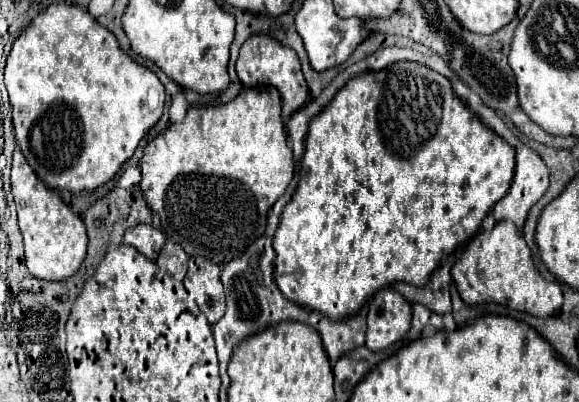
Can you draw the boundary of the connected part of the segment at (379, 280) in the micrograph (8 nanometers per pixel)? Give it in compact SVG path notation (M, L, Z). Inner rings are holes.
M397 62L391 64L379 72L363 72L355 78L351 78L331 100L331 104L311 120L311 130L307 134L305 142L305 156L301 162L301 178L299 186L289 200L289 204L283 208L281 214L281 224L275 232L273 238L273 248L275 248L275 282L283 296L299 306L311 308L321 312L323 316L331 320L341 320L355 316L365 300L375 294L377 290L395 284L395 282L407 282L413 286L423 286L431 272L437 268L443 256L451 254L457 244L465 242L471 238L485 214L507 194L511 178L513 178L513 168L515 168L515 158L513 150L507 144L505 138L497 136L493 130L489 130L453 92L451 82L433 72L427 66L419 66L413 62Z

